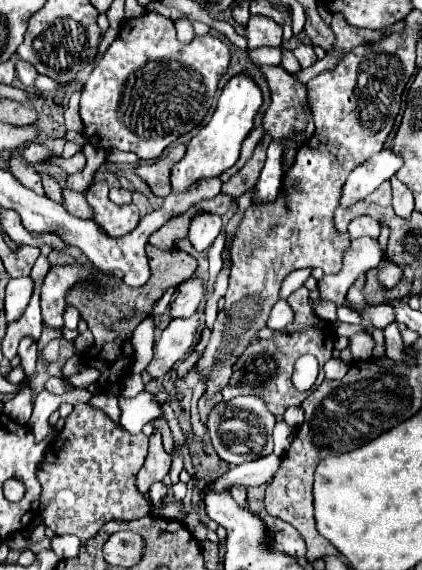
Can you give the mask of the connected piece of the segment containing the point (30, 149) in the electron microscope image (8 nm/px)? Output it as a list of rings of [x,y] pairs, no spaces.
[[[28,144],[28,146],[23,149],[22,154],[28,162],[34,162],[36,166],[40,166],[50,152],[48,152],[42,144]]]

